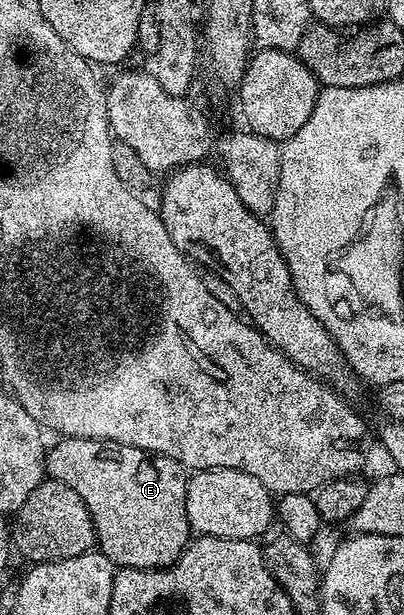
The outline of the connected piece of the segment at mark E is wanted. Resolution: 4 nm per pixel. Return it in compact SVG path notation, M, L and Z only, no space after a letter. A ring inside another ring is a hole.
M63 438L46 452L46 474L57 482L68 484L88 510L98 537L97 549L114 563L127 570L165 570L185 552L192 541L186 515L187 471L176 460L153 454L107 438Z

